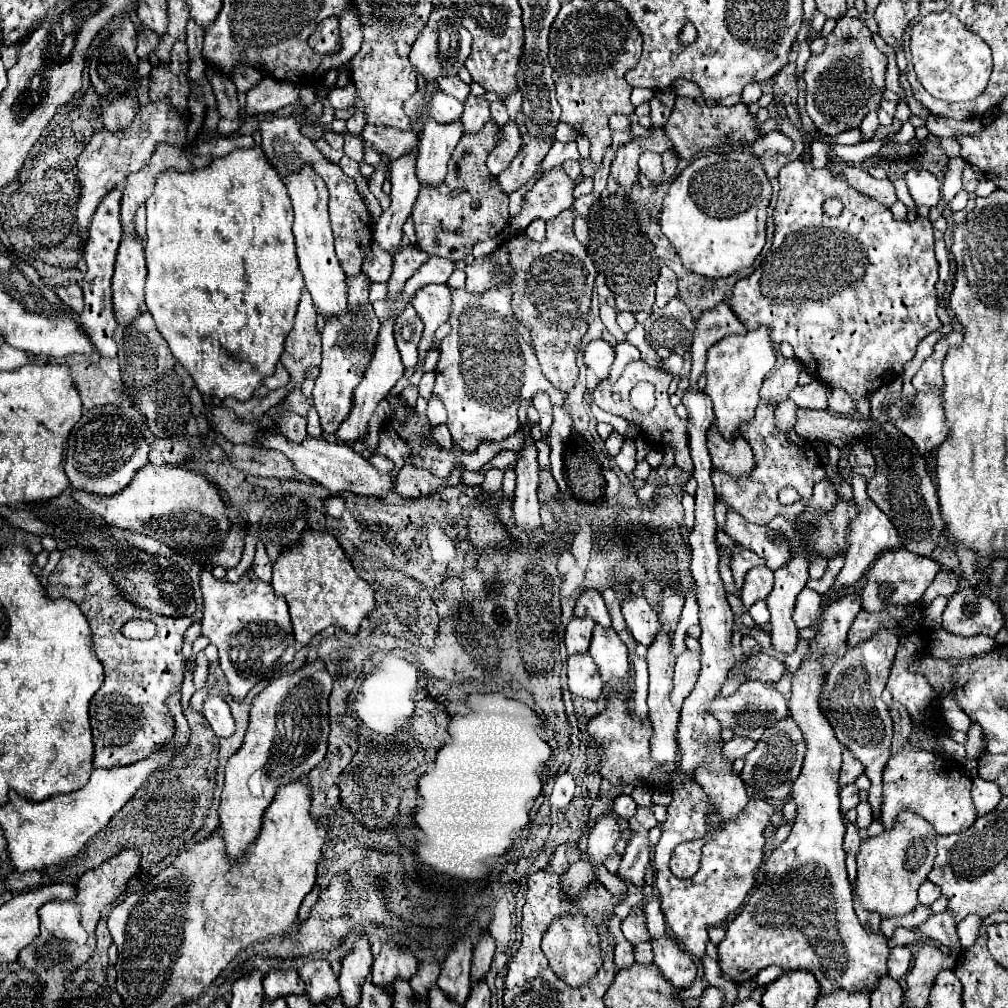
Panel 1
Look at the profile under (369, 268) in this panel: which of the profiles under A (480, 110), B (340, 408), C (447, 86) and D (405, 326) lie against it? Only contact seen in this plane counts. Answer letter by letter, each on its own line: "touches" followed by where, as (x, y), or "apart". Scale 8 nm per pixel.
A: apart
B: touches (365, 279)
C: apart
D: apart

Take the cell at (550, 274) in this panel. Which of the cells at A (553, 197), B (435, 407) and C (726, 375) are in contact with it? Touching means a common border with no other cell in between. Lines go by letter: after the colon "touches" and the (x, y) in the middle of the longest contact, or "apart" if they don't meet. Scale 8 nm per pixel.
A: touches (560, 213)
B: apart
C: apart

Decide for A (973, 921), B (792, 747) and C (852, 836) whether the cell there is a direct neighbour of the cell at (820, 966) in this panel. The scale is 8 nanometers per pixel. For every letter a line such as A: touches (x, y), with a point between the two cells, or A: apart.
A: apart
B: touches (804, 753)
C: touches (843, 840)

